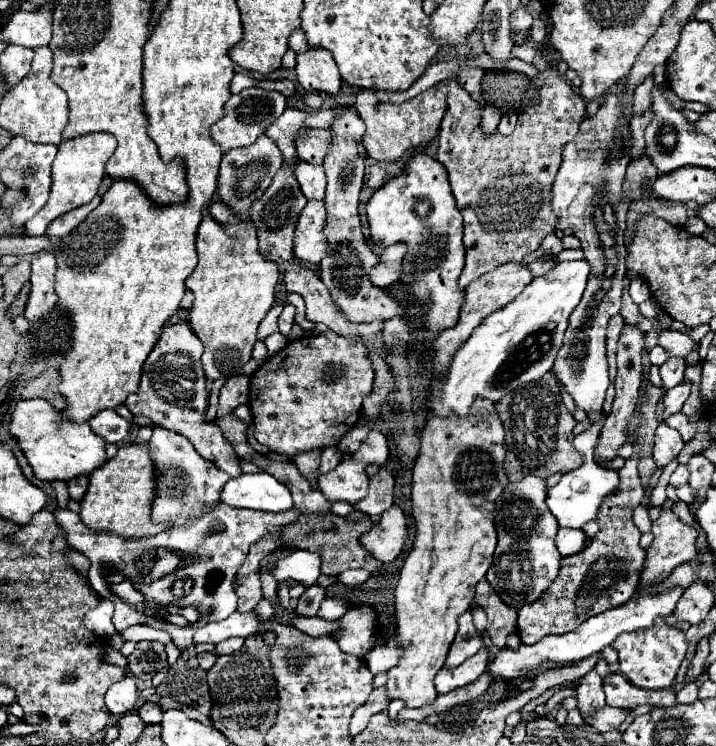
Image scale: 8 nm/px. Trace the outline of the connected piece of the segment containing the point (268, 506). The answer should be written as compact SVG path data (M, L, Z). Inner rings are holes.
M243 473L235 479L229 479L221 491L221 501L231 507L247 507L273 513L293 507L289 489L269 473Z

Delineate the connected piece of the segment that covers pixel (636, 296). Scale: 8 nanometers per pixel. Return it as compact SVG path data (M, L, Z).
M639 279L639 283L631 283L629 295L631 295L631 299L633 299L637 305L643 303L643 301L647 301L647 299L651 297L651 293L649 293L649 289L647 289L647 283L643 283L641 279Z

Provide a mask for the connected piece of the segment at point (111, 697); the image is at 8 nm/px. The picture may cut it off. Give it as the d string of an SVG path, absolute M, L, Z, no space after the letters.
M125 677L123 681L115 683L105 695L105 705L109 707L113 715L123 715L123 713L133 711L135 701L137 701L137 687L135 687L133 677Z

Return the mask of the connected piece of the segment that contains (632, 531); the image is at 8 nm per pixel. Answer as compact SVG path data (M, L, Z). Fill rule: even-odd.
M633 446L631 459L619 473L619 493L611 501L603 501L597 513L601 525L599 533L593 537L593 543L577 555L561 559L561 571L551 587L533 603L523 605L519 611L519 639L525 645L533 645L547 635L563 635L569 629L577 629L587 617L599 615L611 607L623 605L629 601L639 585L639 567L643 565L645 551L639 545L641 531L633 523L633 509L645 497L641 479L639 479L637 452L640 446Z

